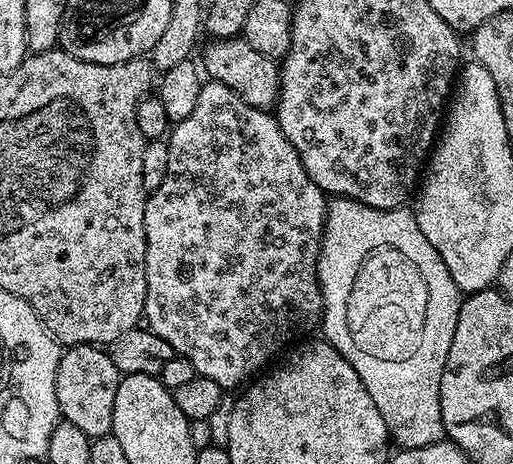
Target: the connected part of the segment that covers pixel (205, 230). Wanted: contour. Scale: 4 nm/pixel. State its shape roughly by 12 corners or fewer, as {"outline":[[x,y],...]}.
{"outline":[[208,81],[144,201],[147,330],[222,389],[321,326],[329,200]]}

